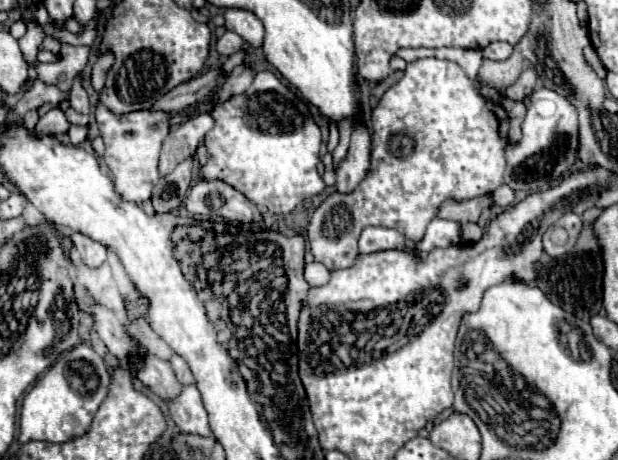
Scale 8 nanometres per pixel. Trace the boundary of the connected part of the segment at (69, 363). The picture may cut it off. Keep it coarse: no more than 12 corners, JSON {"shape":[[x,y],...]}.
{"shape":[[64,351],[22,401],[20,443],[88,431],[110,371]]}

